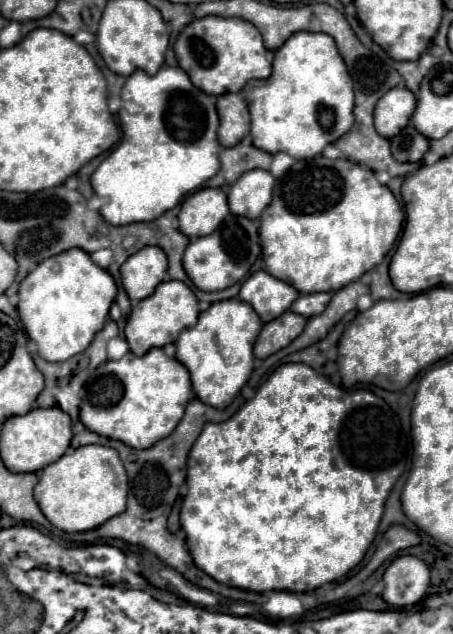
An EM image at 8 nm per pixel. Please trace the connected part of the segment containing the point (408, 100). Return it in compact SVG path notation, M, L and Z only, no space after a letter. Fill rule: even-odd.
M396 86L388 90L374 108L374 126L384 138L392 138L402 128L406 128L416 106L416 96L404 88Z

